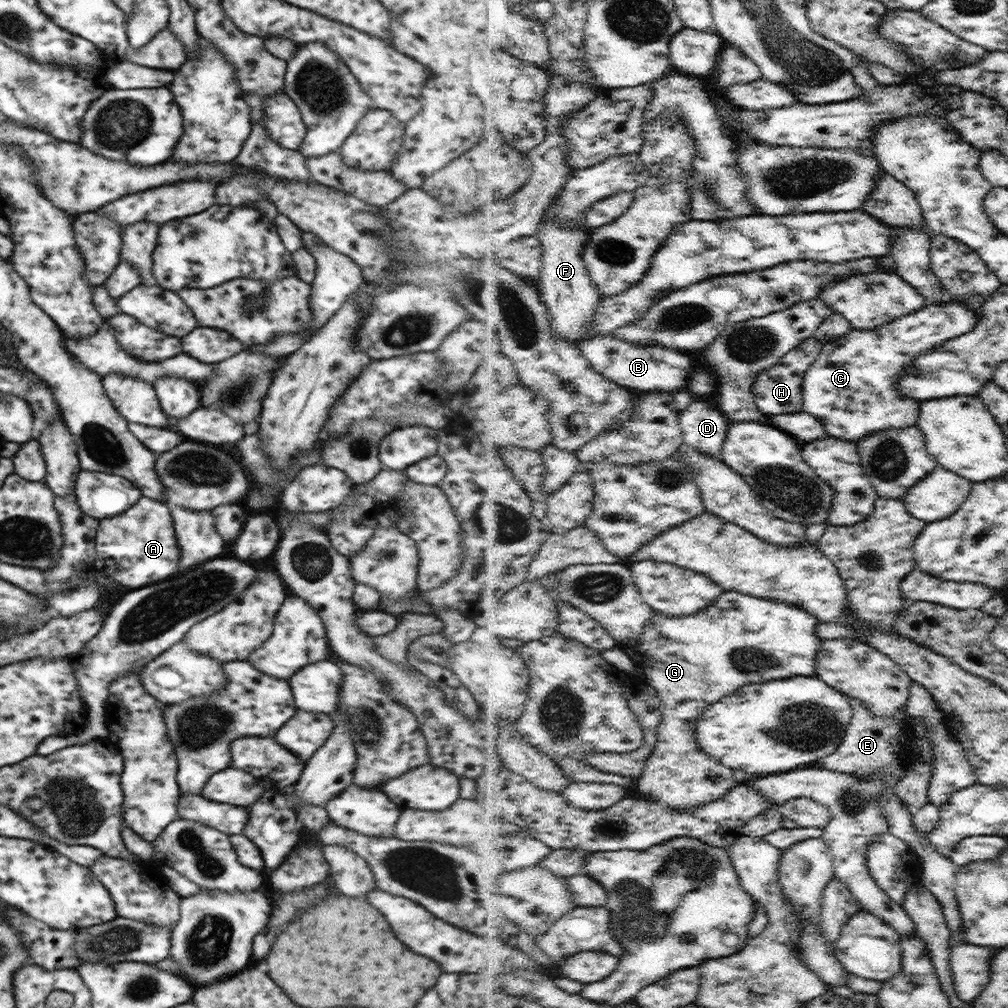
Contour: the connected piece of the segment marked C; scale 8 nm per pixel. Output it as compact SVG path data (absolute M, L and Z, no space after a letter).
M929 303L923 310L897 318L891 323L879 326L874 330L852 328L843 337L826 343L822 354L808 371L804 380L804 396L806 411L815 414L827 427L829 436L859 442L865 436L871 436L890 430L891 428L910 428L919 424L923 401L906 396L901 391L900 380L904 370L914 366L919 354L928 354L938 345L944 344L954 337L962 337L970 333L978 324L980 316L968 310L962 303Z

